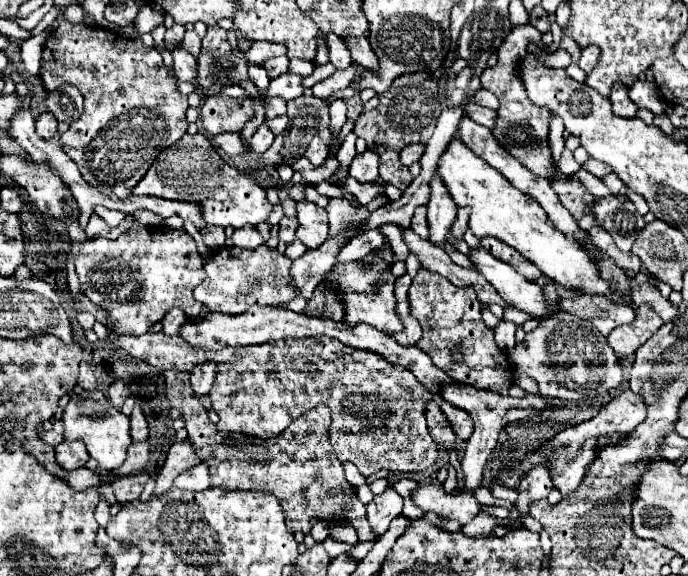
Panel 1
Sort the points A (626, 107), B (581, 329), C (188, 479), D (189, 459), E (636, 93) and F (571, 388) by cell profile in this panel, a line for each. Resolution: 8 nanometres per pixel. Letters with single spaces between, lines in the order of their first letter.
A
B F
C
D
E

